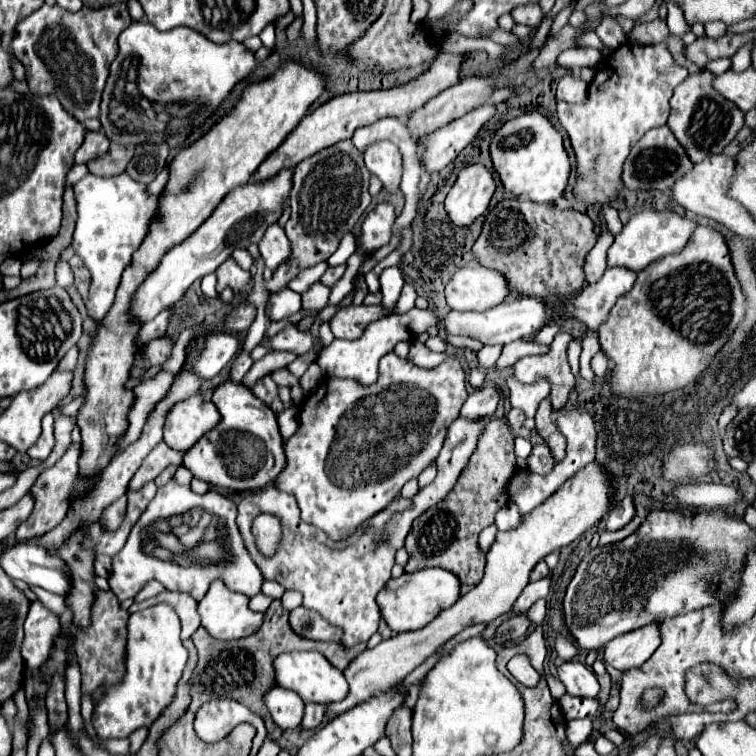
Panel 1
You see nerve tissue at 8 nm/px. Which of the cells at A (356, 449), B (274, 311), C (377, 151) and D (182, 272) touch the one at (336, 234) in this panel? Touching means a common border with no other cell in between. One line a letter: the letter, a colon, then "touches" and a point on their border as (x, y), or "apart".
A: apart
B: touches (277, 290)
C: touches (365, 164)
D: touches (291, 185)

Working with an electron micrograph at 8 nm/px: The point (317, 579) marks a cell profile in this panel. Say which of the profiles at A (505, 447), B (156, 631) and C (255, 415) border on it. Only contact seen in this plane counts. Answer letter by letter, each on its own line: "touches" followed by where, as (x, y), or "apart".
A: touches (450, 489)
B: apart
C: touches (257, 488)

